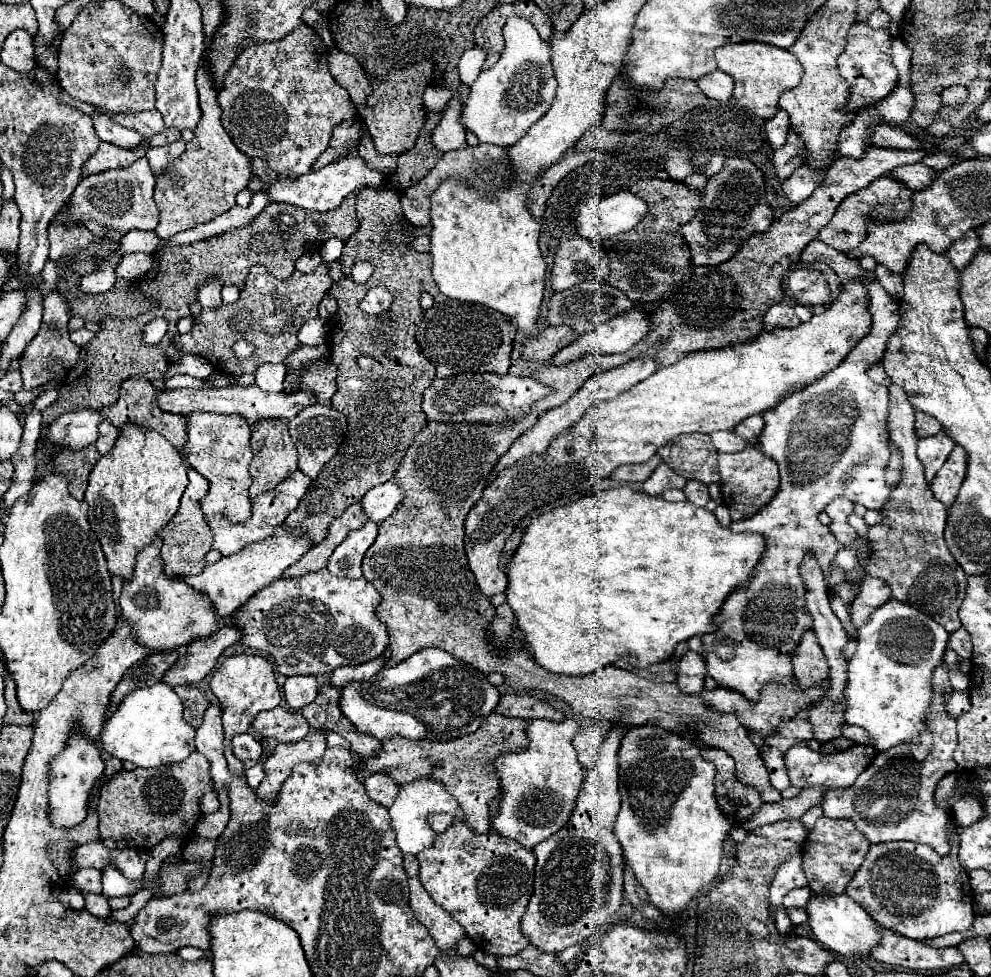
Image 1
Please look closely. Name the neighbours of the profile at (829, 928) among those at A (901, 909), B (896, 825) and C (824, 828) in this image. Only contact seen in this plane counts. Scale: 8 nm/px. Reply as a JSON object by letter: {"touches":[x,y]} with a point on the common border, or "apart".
{"A":{"touches":[864,910]},"B":"apart","C":{"touches":[827,895]}}

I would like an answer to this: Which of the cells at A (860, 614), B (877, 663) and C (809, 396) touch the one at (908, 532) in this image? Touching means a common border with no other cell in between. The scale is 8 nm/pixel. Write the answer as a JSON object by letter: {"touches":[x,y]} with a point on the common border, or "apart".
{"A":{"touches":[884,582]},"B":{"touches":[922,612]},"C":{"touches":[888,414]}}

